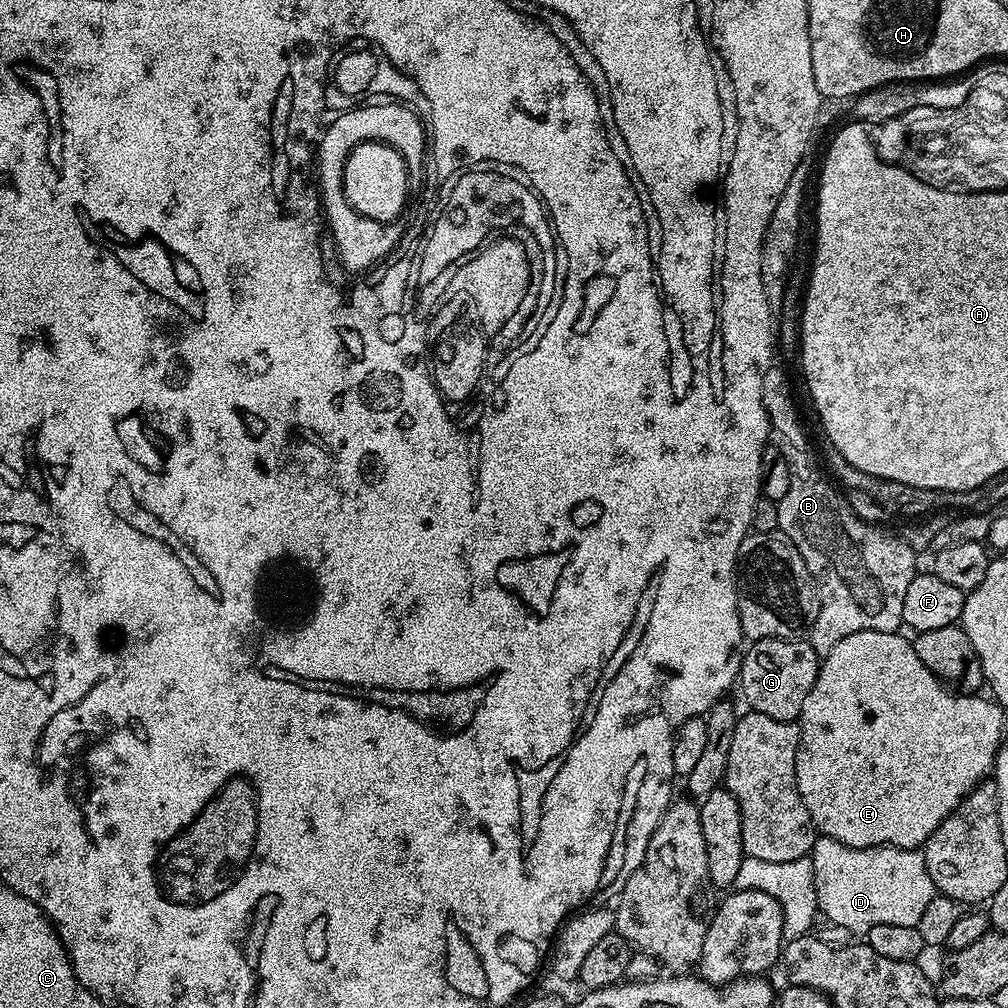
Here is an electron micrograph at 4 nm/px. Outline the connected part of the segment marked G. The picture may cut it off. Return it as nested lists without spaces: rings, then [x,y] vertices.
[[[804,638],[753,640],[747,648],[740,662],[738,677],[738,692],[740,688],[747,707],[758,714],[766,714],[766,718],[795,721],[806,702],[806,694],[810,694],[818,678],[821,653],[812,649],[811,643]]]

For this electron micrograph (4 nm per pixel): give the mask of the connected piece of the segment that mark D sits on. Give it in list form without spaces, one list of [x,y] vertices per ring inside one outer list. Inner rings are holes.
[[[820,834],[817,835],[814,846],[810,853],[812,865],[814,866],[814,890],[816,891],[816,907],[832,924],[837,924],[840,928],[845,928],[848,932],[860,932],[866,934],[874,926],[883,926],[887,922],[890,926],[917,926],[922,918],[922,910],[926,910],[926,906],[930,906],[930,902],[937,896],[937,890],[934,882],[930,878],[930,874],[926,870],[926,862],[924,861],[923,851],[915,848],[893,848],[891,846],[881,846],[878,848],[851,848],[842,842],[838,842],[834,838]]]

